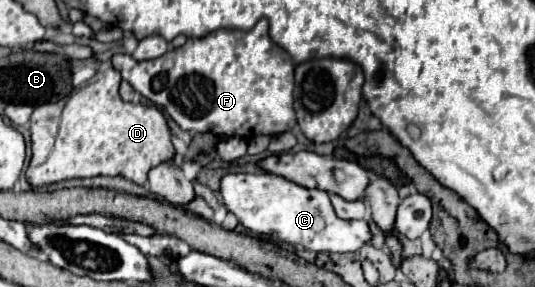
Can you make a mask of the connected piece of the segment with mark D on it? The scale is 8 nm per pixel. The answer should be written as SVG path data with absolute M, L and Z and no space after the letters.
M107 66L93 82L69 96L53 152L33 156L29 162L25 176L31 186L47 186L69 178L91 178L101 174L121 174L135 184L145 184L149 168L173 158L175 150L165 116L155 106L123 102L119 84L121 74L113 66Z

